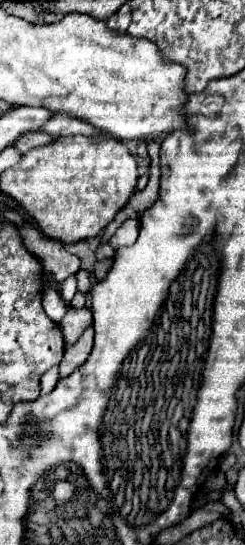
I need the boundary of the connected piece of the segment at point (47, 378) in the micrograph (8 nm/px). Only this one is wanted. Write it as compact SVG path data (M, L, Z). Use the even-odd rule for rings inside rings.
M53 367L53 369L49 369L49 371L41 377L41 393L45 395L45 393L53 391L53 389L55 389L55 385L57 385L57 381L59 381L57 367Z

